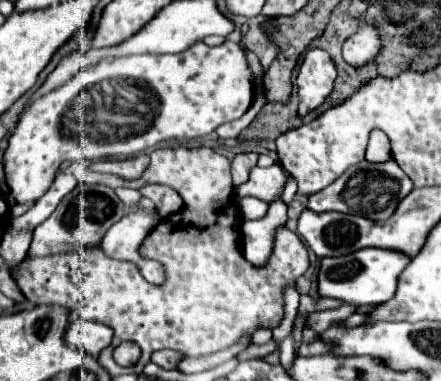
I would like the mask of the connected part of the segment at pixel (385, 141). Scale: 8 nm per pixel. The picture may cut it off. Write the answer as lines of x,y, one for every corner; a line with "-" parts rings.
381,130
370,133
365,159
371,163
381,163
391,158
390,141

